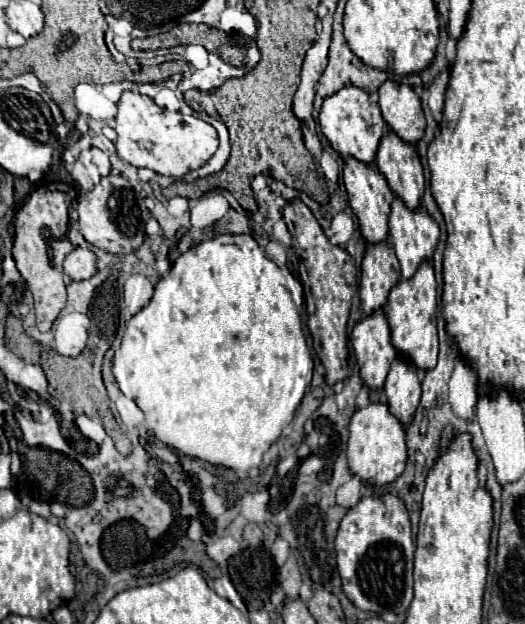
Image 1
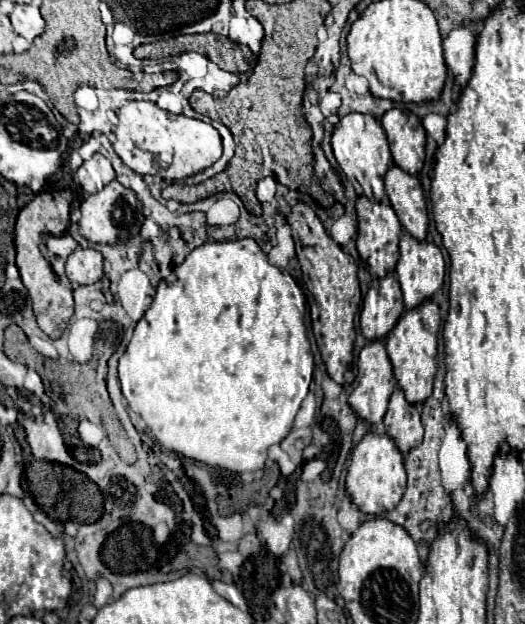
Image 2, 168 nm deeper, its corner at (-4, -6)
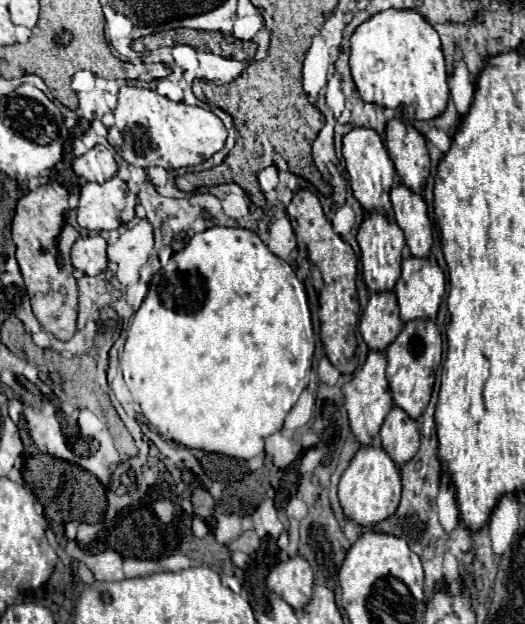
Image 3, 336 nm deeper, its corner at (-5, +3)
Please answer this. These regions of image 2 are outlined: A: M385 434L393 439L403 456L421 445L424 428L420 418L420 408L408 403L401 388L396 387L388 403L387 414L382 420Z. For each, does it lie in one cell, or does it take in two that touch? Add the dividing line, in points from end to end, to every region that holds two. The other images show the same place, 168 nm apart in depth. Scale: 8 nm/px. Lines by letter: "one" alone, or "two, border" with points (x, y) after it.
A: one

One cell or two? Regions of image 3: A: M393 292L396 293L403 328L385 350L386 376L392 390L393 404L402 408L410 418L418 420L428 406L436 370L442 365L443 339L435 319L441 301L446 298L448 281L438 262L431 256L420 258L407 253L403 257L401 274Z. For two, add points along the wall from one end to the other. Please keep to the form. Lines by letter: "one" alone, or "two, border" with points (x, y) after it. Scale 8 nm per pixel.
A: two, border (434, 319), (432, 317), (418, 317), (407, 319), (403, 323)

